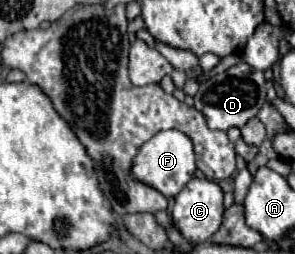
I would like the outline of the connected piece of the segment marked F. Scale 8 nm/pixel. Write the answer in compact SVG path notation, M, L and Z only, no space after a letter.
M177 129L157 133L139 149L129 173L131 173L131 179L157 189L165 197L175 197L195 173L195 153L193 153L191 139Z

